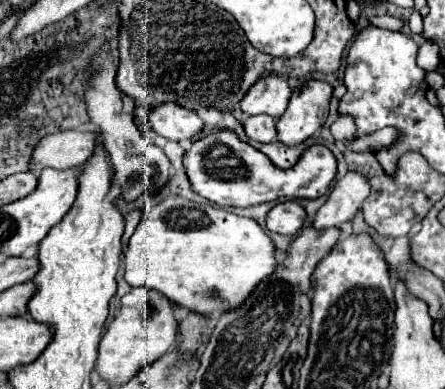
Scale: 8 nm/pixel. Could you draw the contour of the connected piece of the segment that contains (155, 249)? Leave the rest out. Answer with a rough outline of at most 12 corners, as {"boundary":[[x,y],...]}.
{"boundary":[[179,195],[145,207],[131,287],[201,315],[277,267],[257,221]]}

